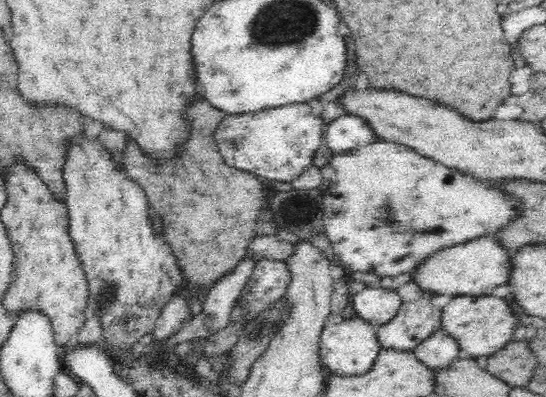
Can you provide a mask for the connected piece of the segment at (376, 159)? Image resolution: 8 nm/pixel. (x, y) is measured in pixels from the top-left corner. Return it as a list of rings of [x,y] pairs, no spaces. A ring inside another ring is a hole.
[[[377,141],[369,145],[358,147],[356,150],[349,150],[345,154],[335,154],[326,166],[321,168],[323,181],[323,221],[327,237],[333,246],[333,255],[341,261],[341,265],[354,274],[358,272],[375,273],[380,277],[395,277],[401,273],[413,273],[416,267],[430,258],[439,249],[458,246],[462,243],[470,242],[475,238],[491,235],[512,225],[515,218],[524,210],[521,200],[510,193],[507,193],[494,182],[476,179],[469,173],[461,173],[460,169],[447,167],[446,164],[439,163],[434,159],[429,159],[424,155],[419,155],[410,147],[393,142]]]

